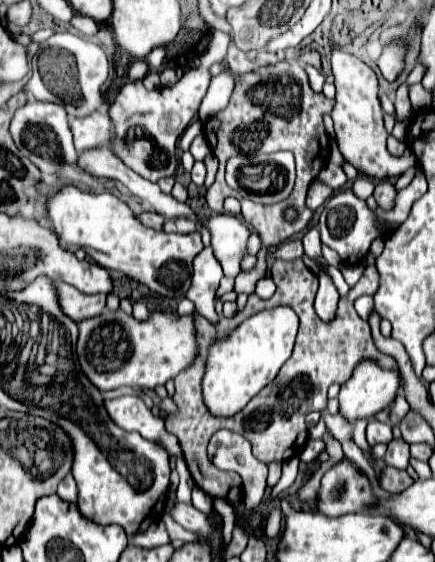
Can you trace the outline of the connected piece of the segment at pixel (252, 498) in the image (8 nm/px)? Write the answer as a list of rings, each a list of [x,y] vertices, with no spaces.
[[[218,430],[208,442],[208,460],[218,470],[234,470],[240,474],[244,482],[244,504],[252,514],[264,496],[268,467],[252,456],[248,440],[234,432]]]

